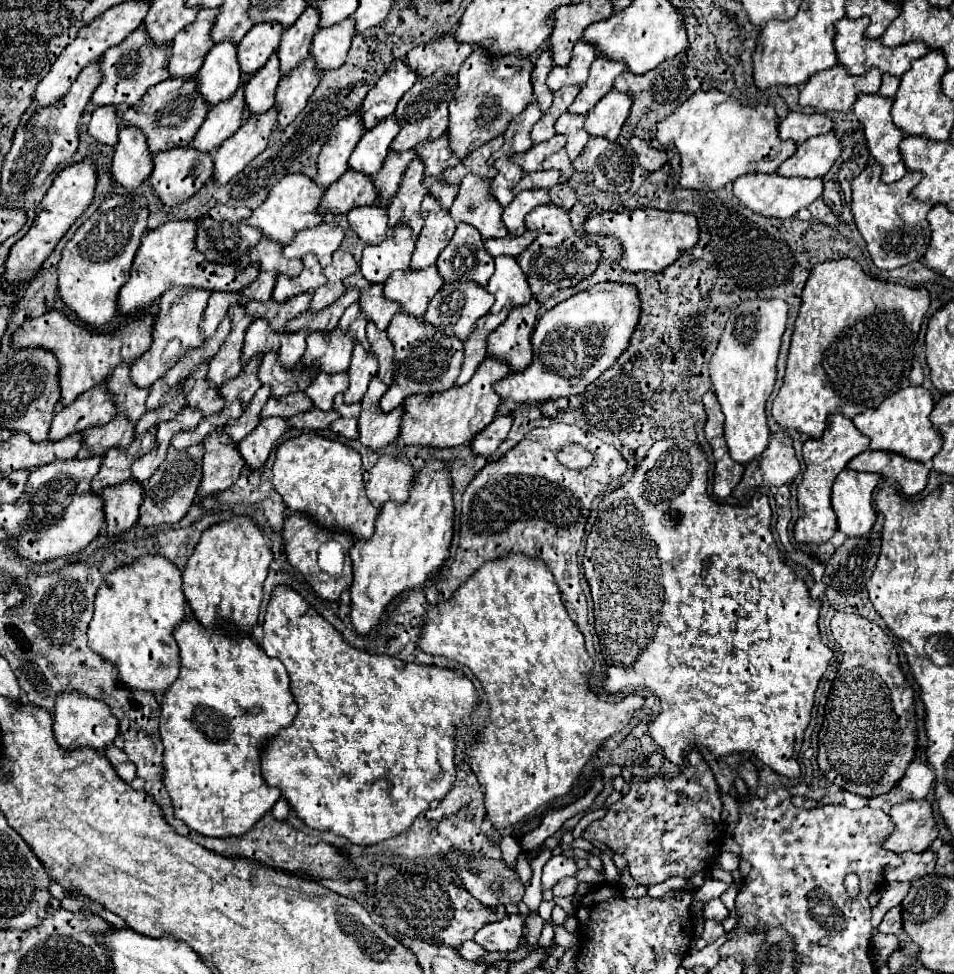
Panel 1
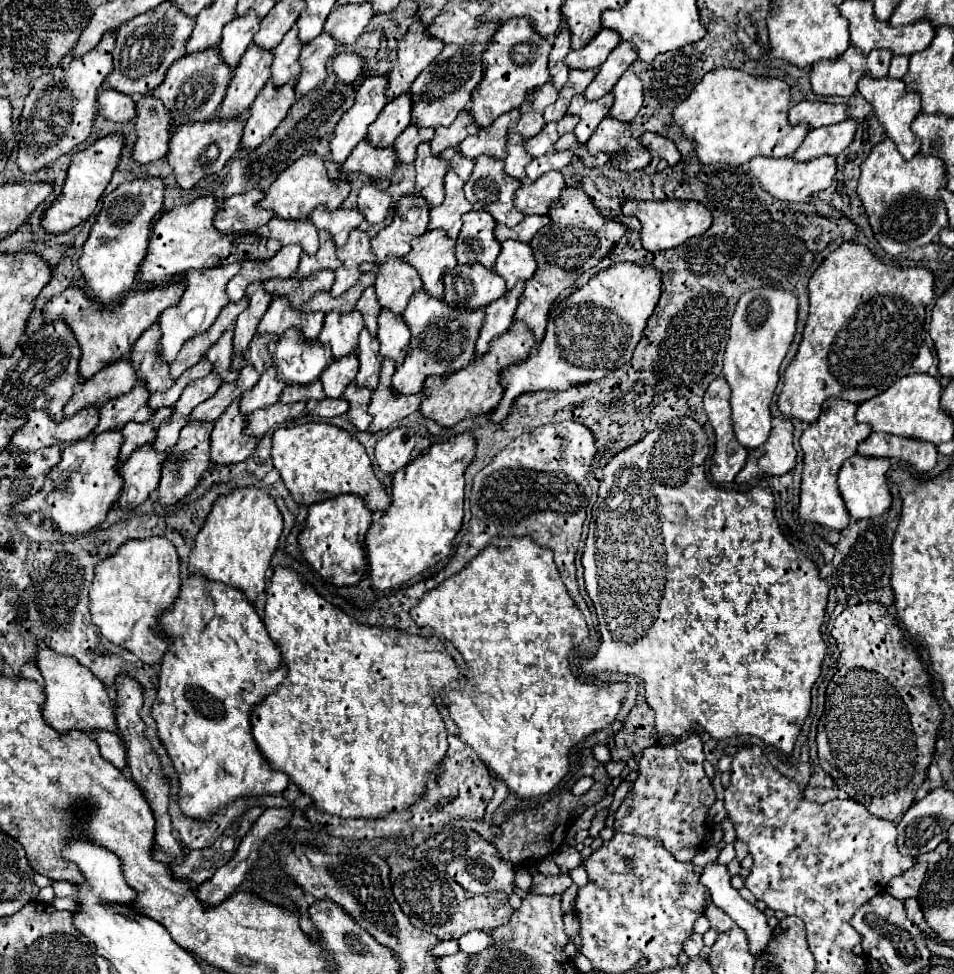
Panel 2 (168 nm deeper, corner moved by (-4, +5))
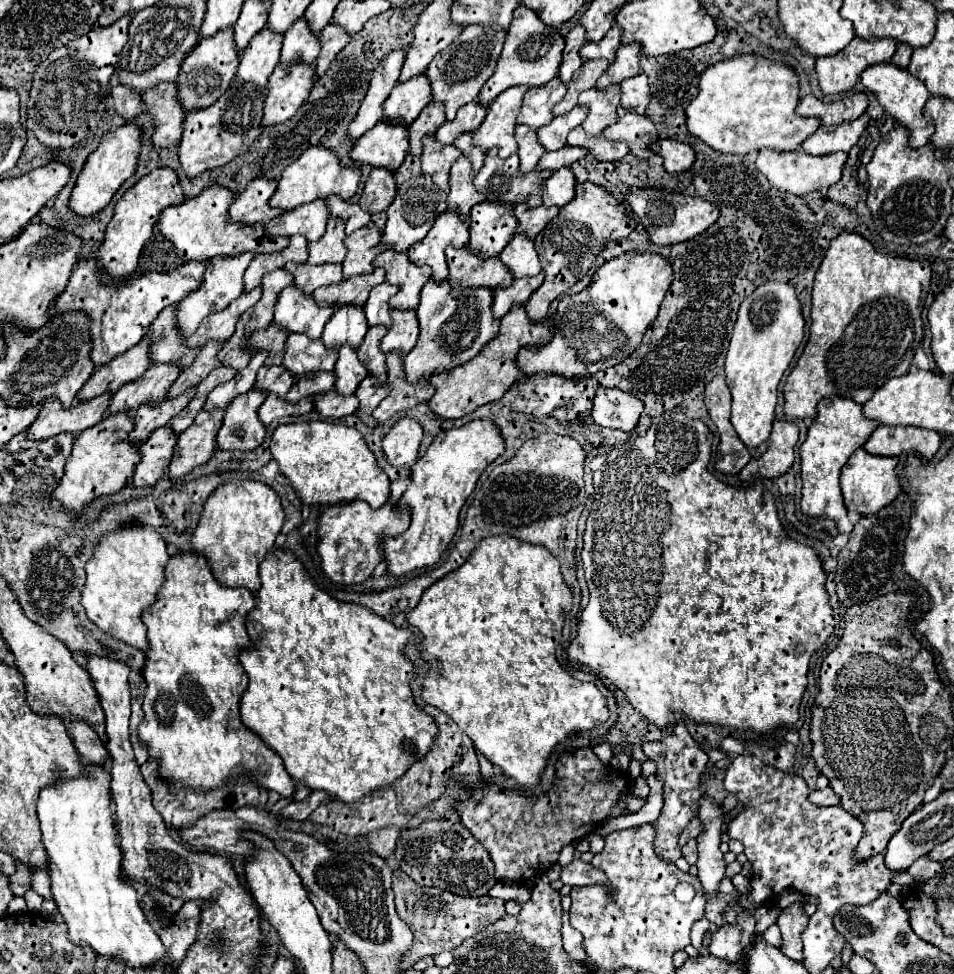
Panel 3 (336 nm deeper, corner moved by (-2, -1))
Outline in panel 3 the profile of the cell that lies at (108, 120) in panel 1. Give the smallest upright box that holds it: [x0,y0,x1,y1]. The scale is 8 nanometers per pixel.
[112,84,142,120]

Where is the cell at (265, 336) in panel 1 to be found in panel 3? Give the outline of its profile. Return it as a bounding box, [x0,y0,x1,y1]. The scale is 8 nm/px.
[274,286,334,340]

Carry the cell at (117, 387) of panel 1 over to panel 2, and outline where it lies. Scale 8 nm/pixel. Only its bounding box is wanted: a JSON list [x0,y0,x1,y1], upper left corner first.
[130,324,174,394]

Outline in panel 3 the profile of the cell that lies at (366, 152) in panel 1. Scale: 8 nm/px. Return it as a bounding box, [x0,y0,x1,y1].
[384,74,430,124]

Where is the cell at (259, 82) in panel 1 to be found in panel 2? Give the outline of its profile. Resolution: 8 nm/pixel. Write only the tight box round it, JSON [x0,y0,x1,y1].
[270,26,302,88]

